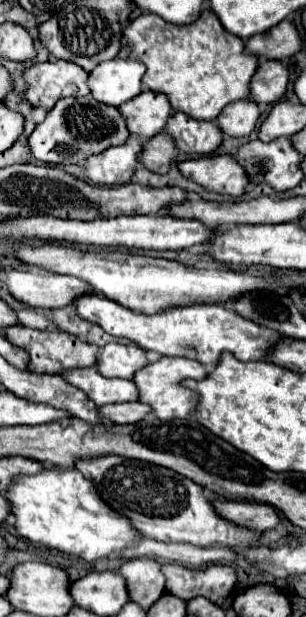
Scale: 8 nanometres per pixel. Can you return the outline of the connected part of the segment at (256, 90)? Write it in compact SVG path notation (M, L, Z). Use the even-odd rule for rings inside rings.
M263 59L251 77L249 83L249 97L257 103L277 103L289 83L289 69L281 61L269 61Z

